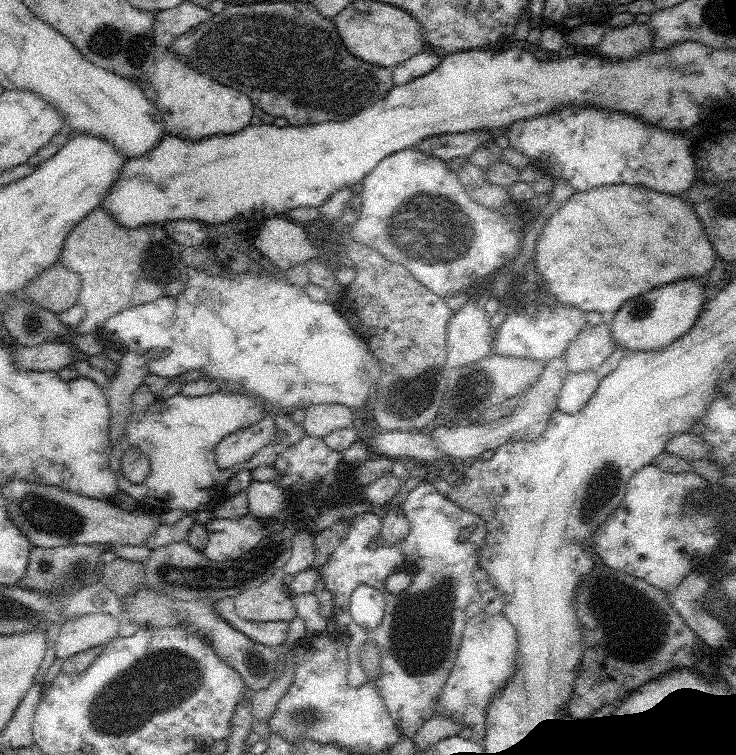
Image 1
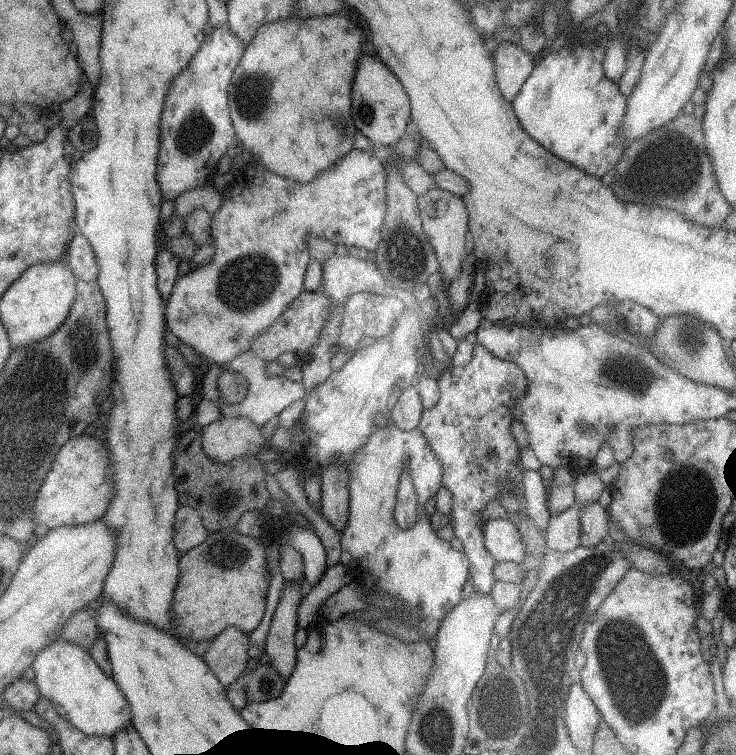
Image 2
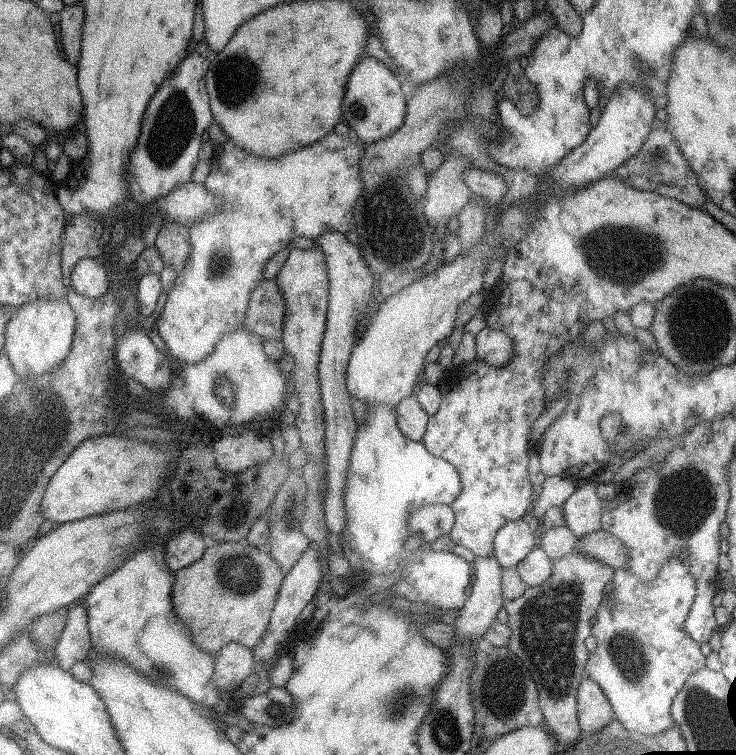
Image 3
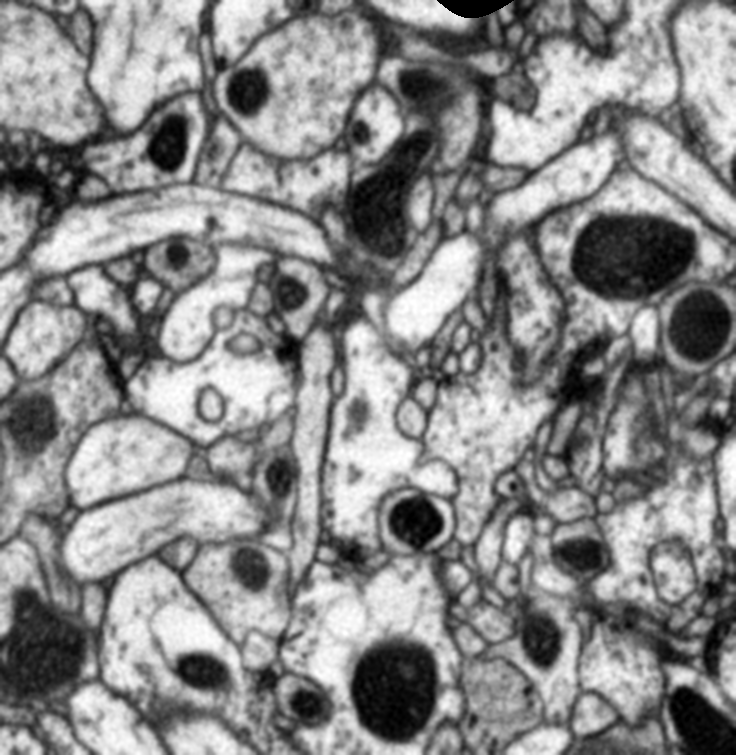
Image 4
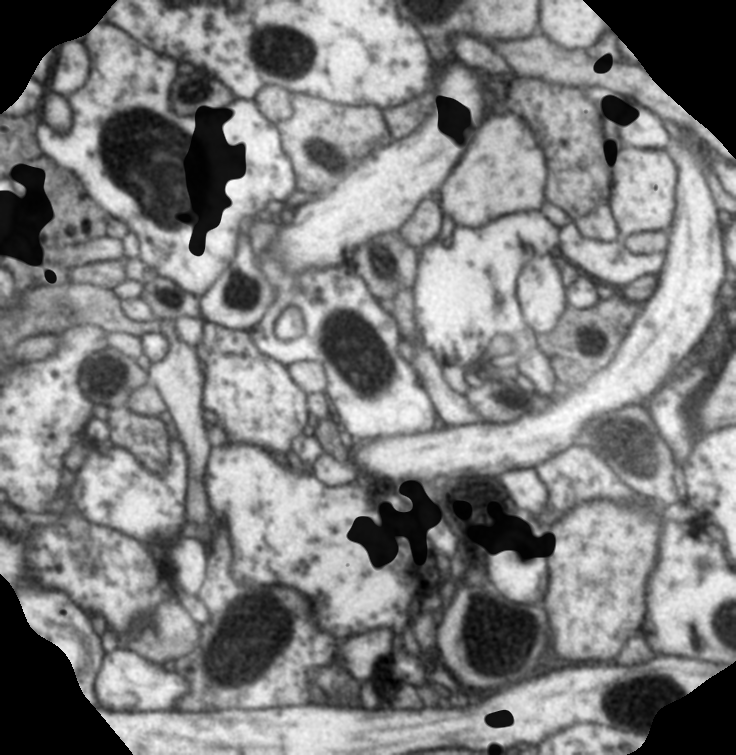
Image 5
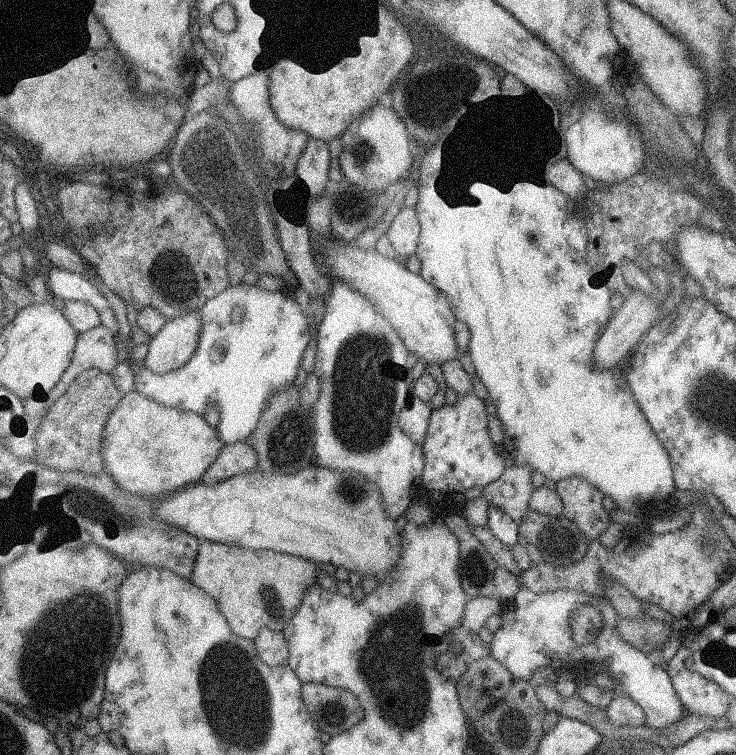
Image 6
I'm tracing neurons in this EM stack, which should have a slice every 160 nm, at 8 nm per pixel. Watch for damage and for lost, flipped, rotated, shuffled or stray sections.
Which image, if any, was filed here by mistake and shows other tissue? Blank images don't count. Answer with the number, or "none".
none

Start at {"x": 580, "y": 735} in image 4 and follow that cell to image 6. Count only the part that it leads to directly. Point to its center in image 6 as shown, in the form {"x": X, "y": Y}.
{"x": 622, "y": 712}

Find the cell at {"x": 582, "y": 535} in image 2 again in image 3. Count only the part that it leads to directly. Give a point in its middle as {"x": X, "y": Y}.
{"x": 582, "y": 511}

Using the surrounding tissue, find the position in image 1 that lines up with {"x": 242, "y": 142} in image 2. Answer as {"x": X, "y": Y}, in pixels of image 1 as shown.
{"x": 570, "y": 199}

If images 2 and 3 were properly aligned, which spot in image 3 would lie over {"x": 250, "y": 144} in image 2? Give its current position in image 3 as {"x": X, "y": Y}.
{"x": 230, "y": 135}

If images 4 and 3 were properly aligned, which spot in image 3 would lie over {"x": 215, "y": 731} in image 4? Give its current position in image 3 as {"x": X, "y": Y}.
{"x": 195, "y": 740}

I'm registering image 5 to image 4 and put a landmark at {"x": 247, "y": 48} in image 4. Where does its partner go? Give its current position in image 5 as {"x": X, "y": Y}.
{"x": 672, "y": 553}

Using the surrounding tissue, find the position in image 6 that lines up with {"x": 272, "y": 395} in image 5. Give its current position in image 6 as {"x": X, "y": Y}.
{"x": 453, "y": 426}

